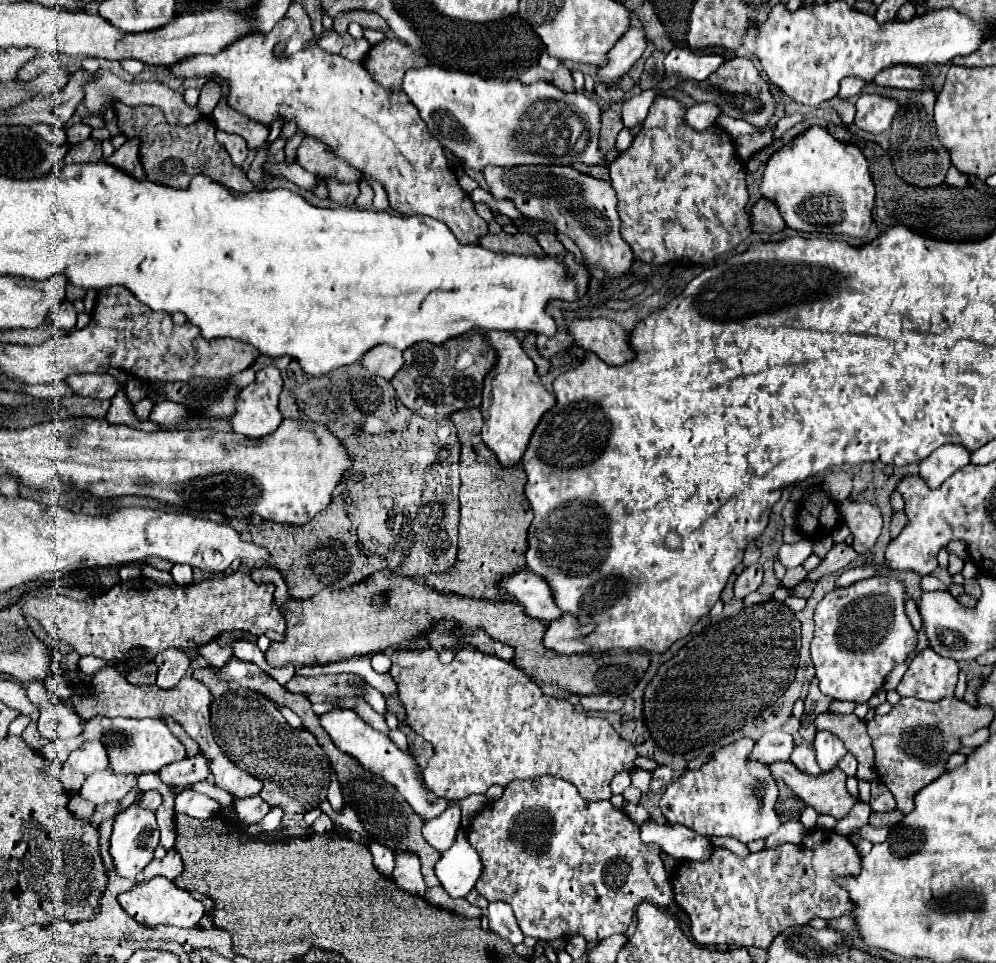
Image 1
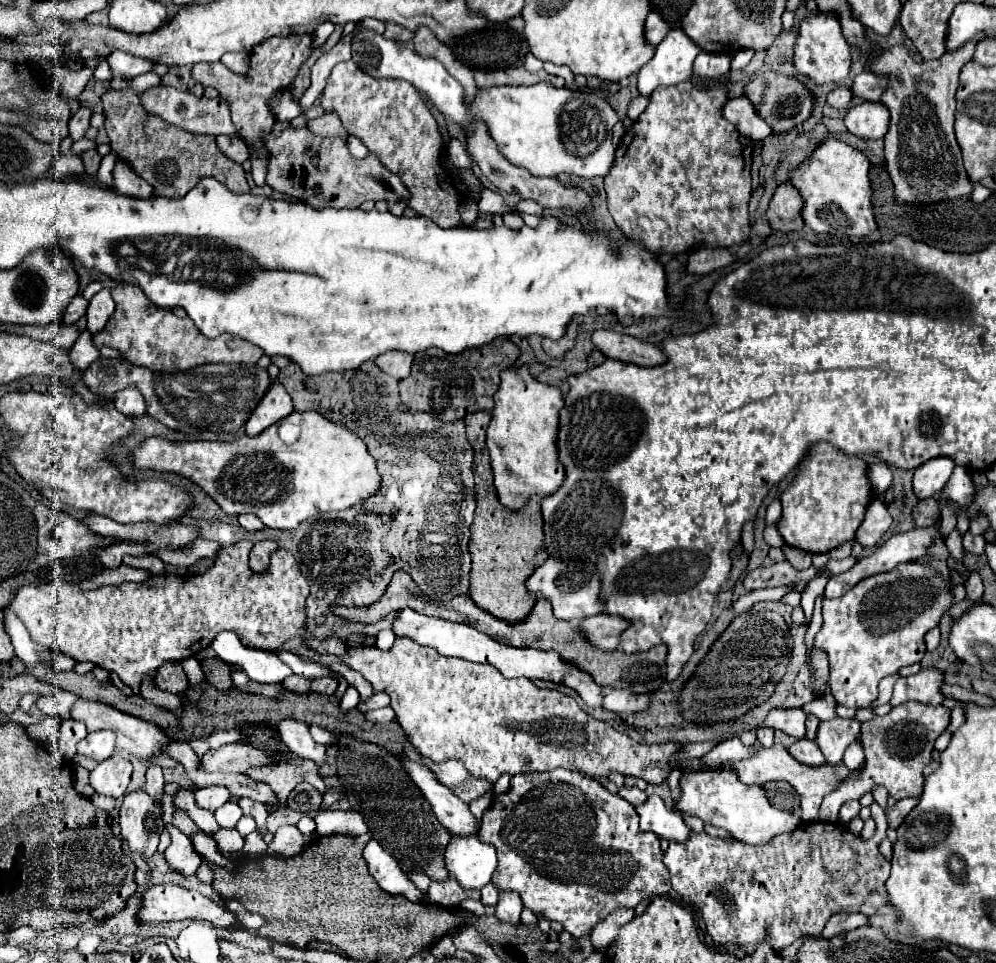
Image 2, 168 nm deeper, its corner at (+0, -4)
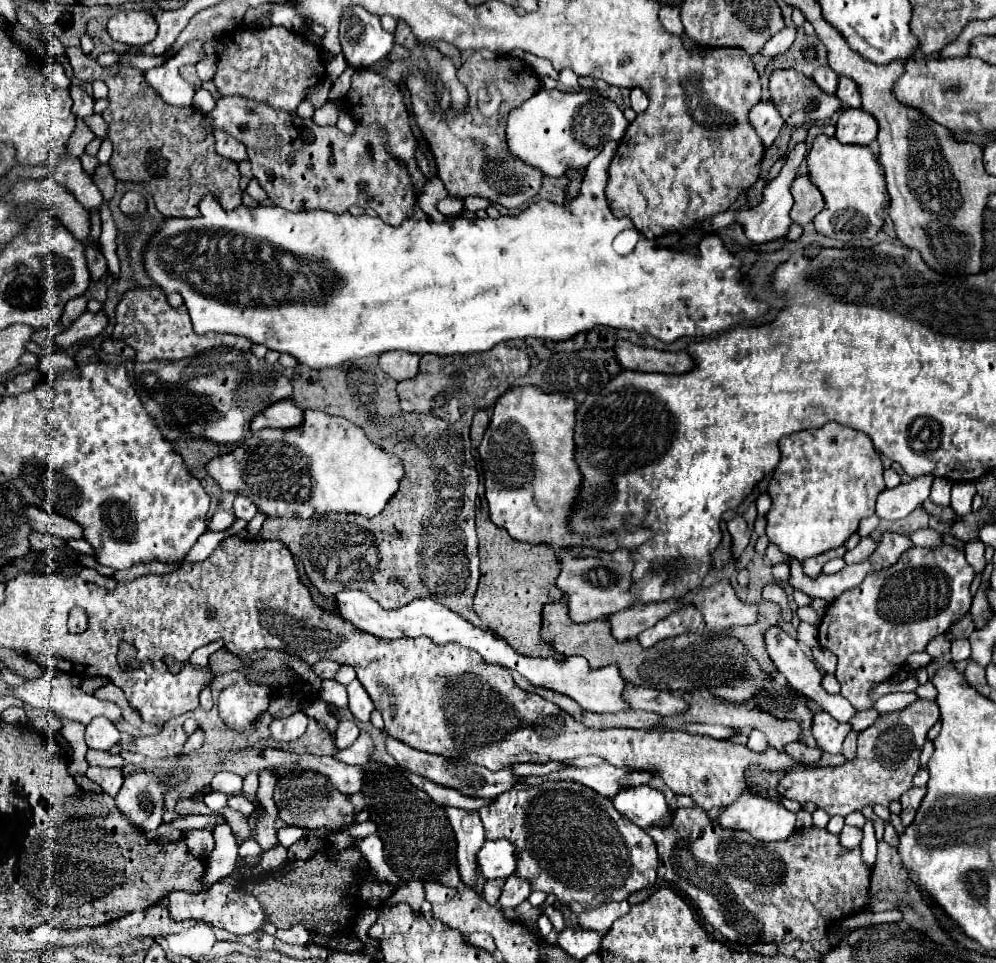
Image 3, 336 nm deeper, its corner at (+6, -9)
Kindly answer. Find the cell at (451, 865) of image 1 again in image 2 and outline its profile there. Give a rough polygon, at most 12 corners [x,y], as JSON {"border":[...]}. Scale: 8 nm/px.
{"border":[[453,836],[445,852],[451,878],[481,888],[497,850],[477,836]]}

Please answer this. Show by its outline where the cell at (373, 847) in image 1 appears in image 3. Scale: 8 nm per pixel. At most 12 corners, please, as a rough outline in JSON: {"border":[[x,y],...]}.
{"border":[[347,835],[329,837],[329,843],[359,843],[379,881],[395,887],[407,885],[385,863],[383,845],[377,835],[355,839]]}

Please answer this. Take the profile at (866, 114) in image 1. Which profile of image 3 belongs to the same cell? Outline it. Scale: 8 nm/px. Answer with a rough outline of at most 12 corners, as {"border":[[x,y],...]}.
{"border":[[845,109],[837,119],[841,143],[869,145],[877,121],[863,109]]}

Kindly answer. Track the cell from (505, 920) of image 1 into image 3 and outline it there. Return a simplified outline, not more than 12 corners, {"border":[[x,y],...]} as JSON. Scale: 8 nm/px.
{"border":[[507,877],[499,909],[515,909],[531,895],[529,883]]}

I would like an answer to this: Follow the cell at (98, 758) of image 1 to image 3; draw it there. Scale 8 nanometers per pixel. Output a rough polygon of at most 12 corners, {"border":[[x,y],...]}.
{"border":[[95,717],[85,729],[89,749],[107,751],[119,741],[109,719]]}

